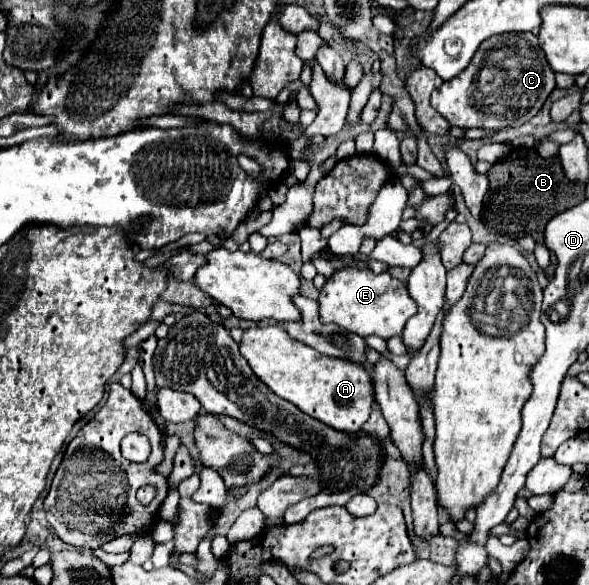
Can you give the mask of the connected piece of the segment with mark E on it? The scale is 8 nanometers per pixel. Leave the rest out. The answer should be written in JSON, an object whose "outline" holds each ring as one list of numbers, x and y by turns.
{"outline":[[356,265,342,267,326,279,326,285,320,289,318,307,322,323,336,323,360,337,378,335,384,339,402,335,406,321,418,311,414,299,408,295,408,289,402,281,394,279,386,271,376,275,370,269]]}

